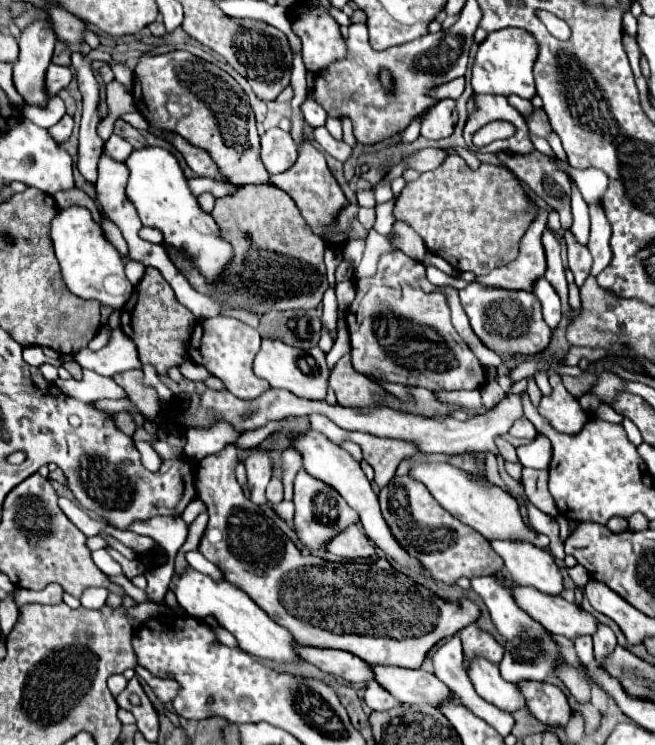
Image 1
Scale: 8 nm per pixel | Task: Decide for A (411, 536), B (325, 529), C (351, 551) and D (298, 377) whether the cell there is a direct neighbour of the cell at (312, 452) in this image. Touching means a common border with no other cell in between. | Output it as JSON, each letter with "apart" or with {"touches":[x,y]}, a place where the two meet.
{"A":{"touches":[395,538]},"B":{"touches":[336,490]},"C":{"touches":[367,535]},"D":"apart"}

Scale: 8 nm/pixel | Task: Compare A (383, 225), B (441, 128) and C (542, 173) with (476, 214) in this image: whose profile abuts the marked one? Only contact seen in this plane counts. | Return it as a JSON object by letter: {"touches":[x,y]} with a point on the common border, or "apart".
{"A":{"touches":[393,208]},"B":"apart","C":{"touches":[514,174]}}

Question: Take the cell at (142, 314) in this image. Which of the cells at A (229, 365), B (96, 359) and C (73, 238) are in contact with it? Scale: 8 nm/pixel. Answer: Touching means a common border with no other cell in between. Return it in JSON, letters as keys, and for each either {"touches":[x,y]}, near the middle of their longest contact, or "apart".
{"A":{"touches":[189,339]},"B":{"touches":[132,342]},"C":{"touches":[128,299]}}

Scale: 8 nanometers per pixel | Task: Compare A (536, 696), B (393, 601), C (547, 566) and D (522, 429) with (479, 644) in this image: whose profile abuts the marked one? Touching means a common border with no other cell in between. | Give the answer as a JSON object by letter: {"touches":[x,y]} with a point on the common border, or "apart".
{"A":"apart","B":{"touches":[465,627]},"C":"apart","D":"apart"}

